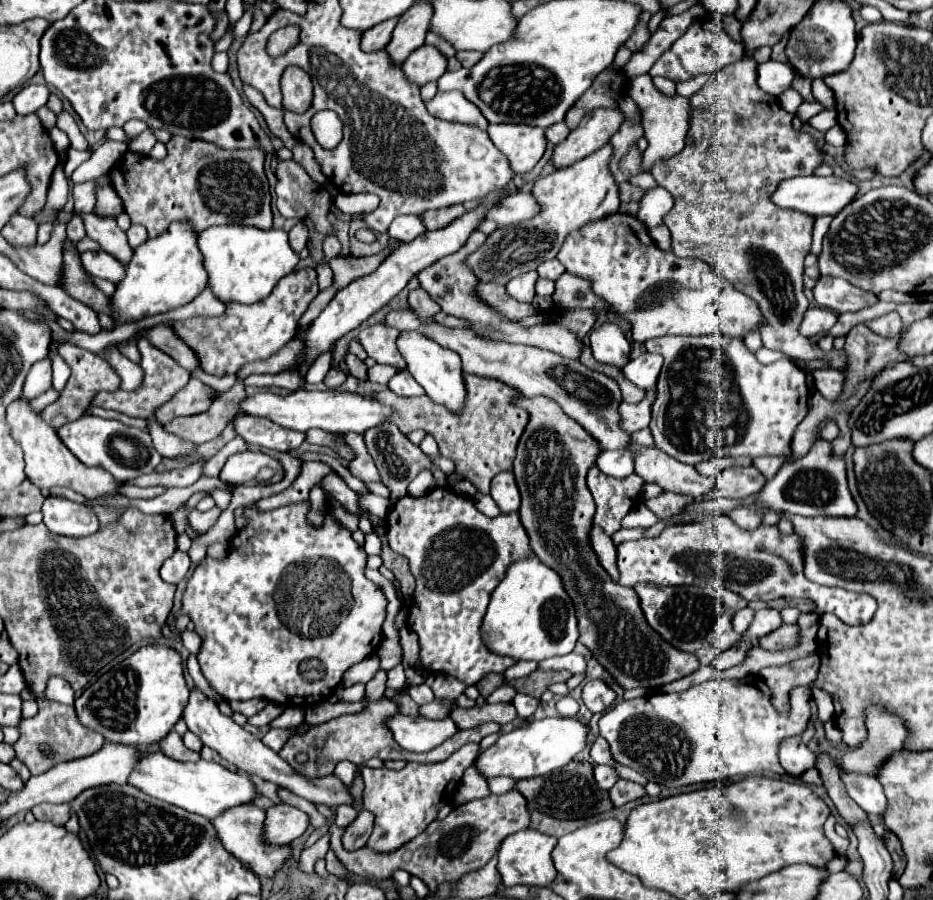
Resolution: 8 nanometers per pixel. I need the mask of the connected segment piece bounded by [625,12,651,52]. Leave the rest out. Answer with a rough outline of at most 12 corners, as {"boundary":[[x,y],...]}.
{"boundary":[[641,12],[631,38],[625,42],[629,50],[637,52],[649,40],[647,28],[651,14]]}

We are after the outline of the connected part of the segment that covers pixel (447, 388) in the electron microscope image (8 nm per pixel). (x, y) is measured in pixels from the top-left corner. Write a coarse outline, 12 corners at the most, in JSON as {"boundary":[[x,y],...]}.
{"boundary":[[399,332],[397,350],[427,396],[459,412],[461,360],[423,332]]}

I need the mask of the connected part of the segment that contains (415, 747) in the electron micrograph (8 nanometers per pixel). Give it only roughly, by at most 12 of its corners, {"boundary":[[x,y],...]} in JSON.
{"boundary":[[393,714],[385,726],[409,752],[427,752],[457,732],[451,718]]}

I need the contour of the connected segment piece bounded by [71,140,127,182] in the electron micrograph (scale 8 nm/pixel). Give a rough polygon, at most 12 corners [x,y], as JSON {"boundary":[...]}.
{"boundary":[[105,140],[71,176],[87,182],[109,172],[127,144]]}

